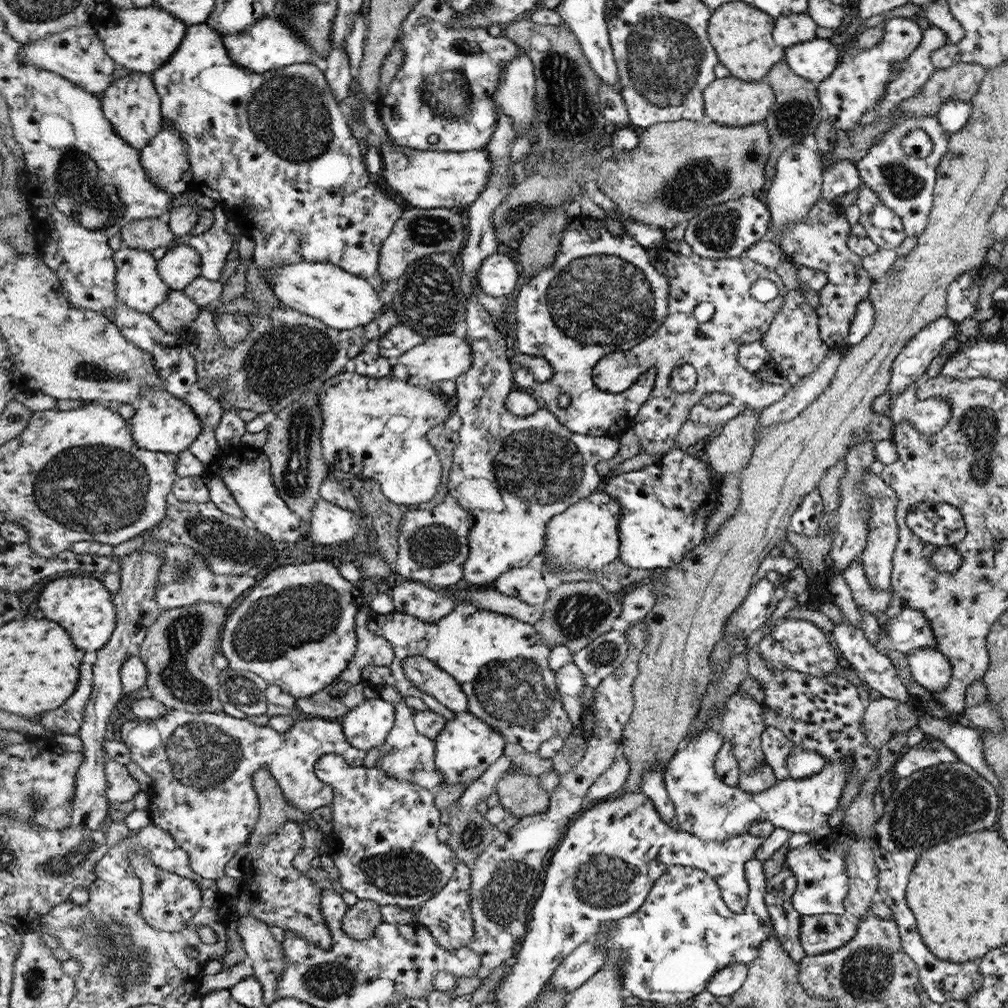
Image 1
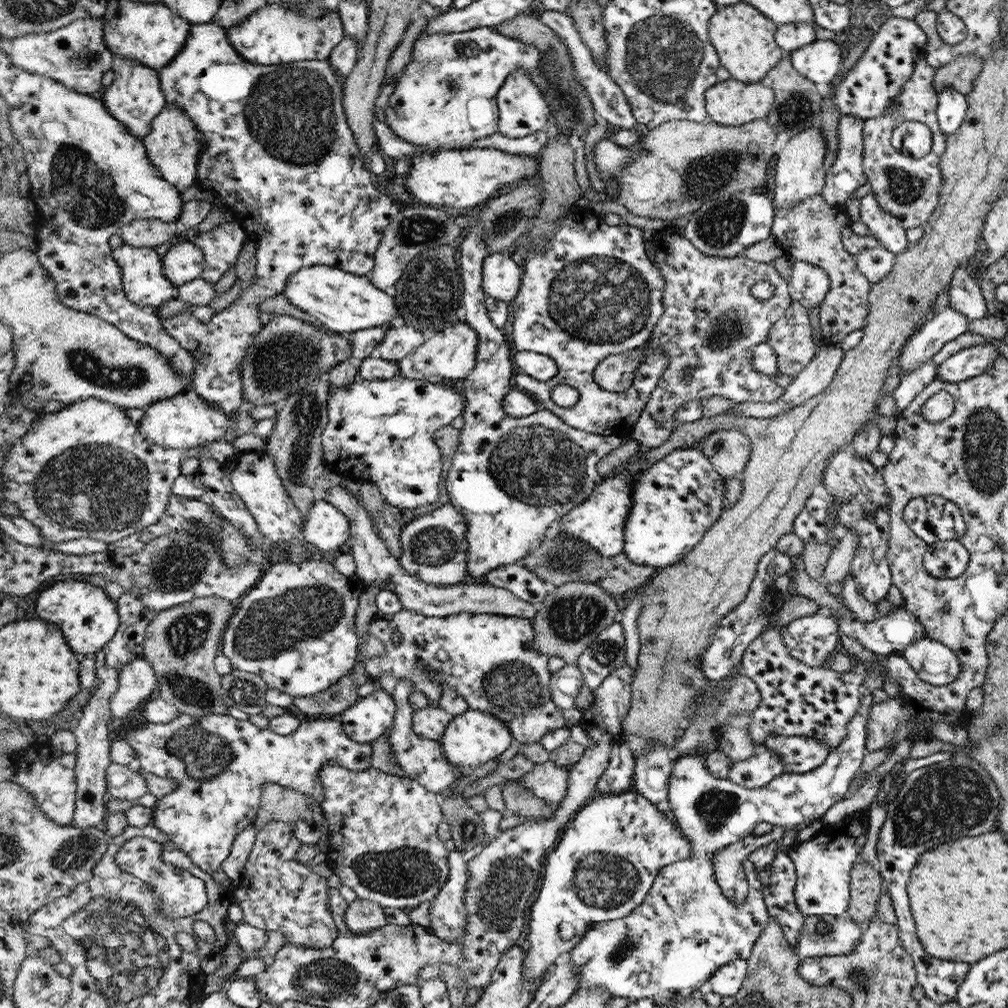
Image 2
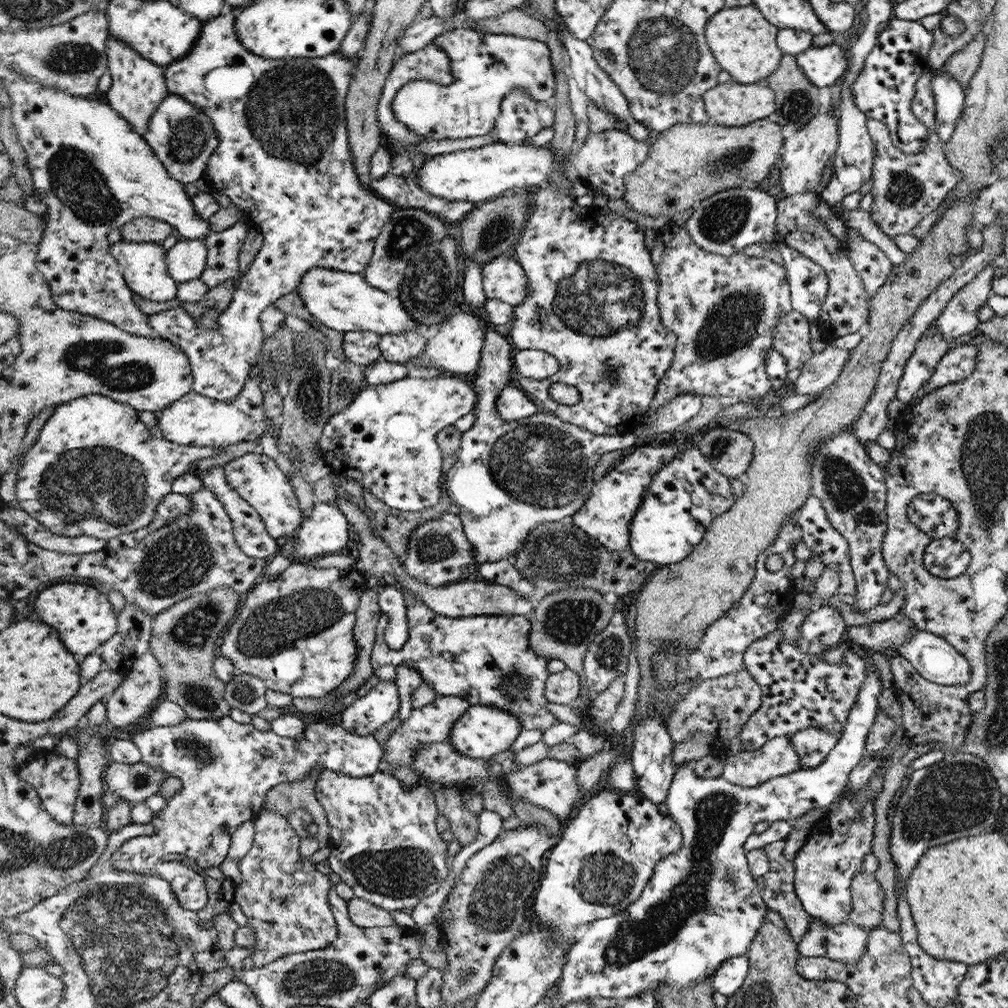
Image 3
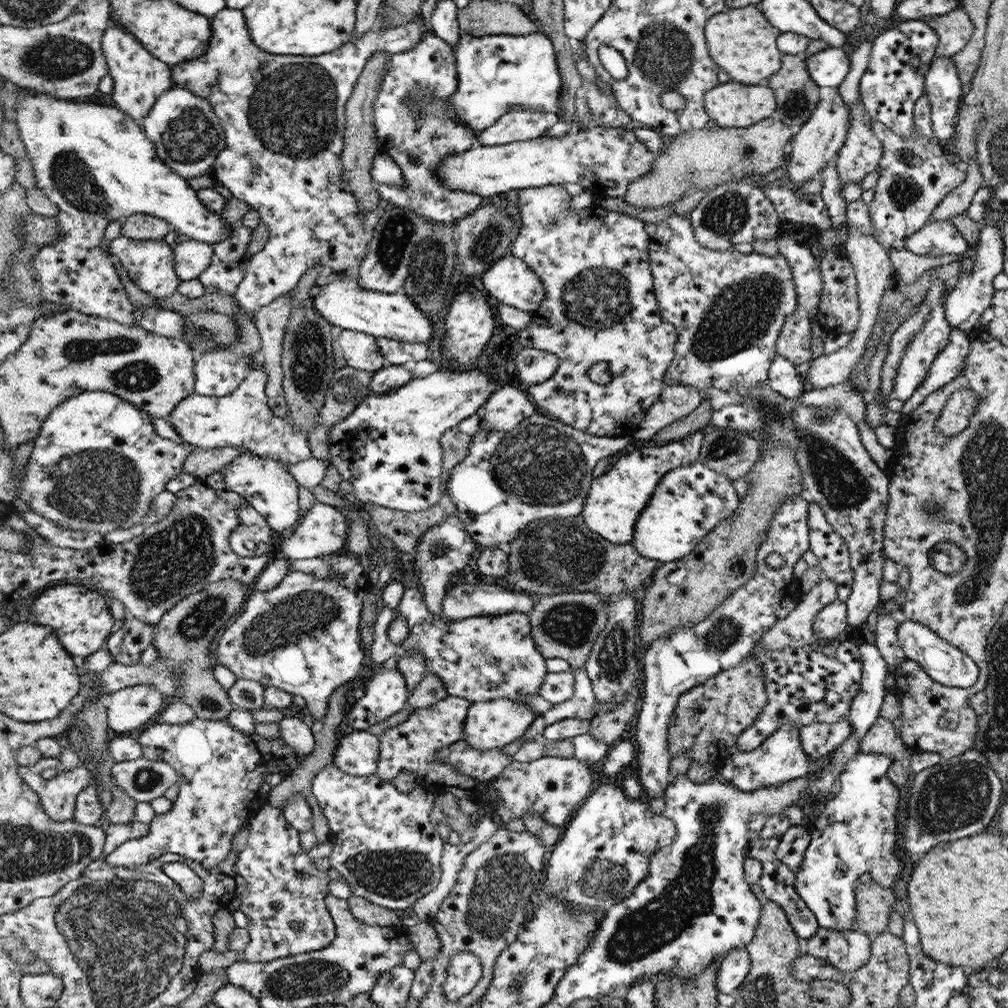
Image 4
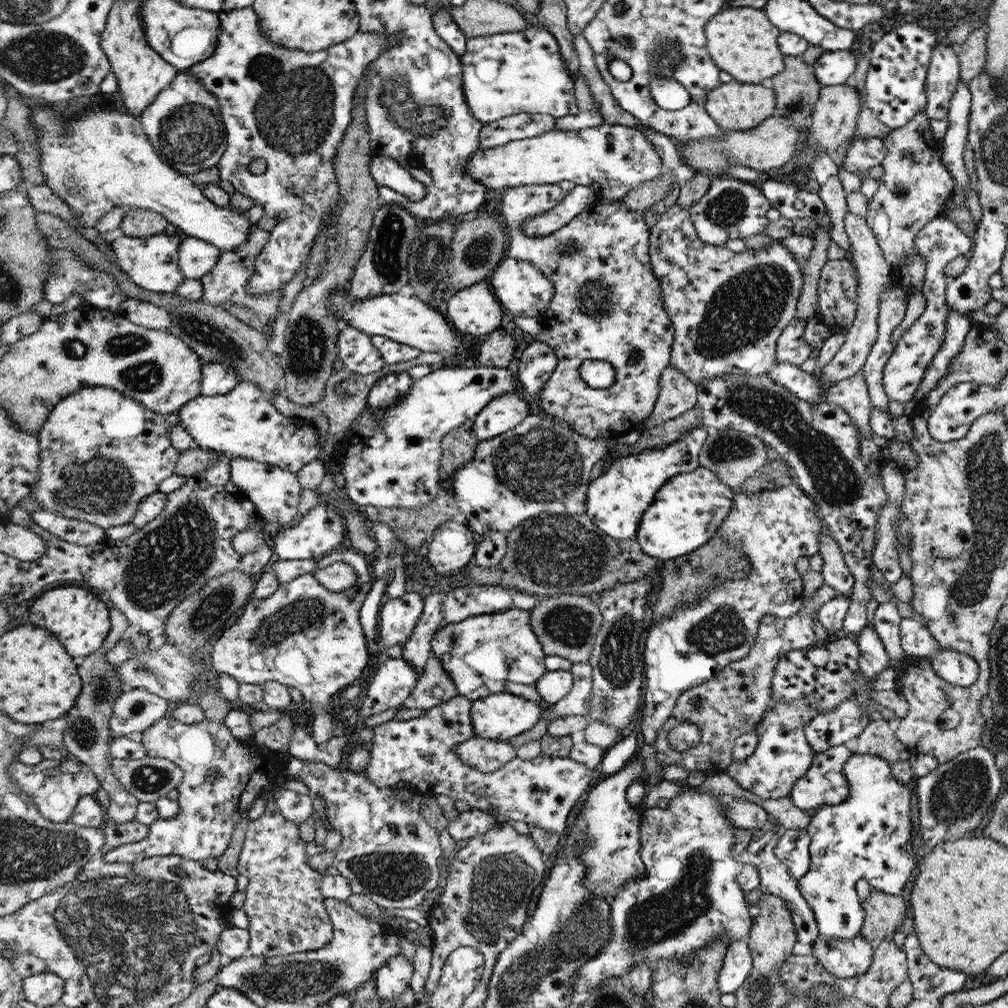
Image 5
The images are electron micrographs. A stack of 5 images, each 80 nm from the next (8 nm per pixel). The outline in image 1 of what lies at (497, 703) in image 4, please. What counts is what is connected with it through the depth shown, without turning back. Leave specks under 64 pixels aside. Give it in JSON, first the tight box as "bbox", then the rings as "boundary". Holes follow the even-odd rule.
{"bbox":[434,711,506,785],"boundary":[[[471,711],[456,713],[452,720],[447,722],[446,728],[434,739],[435,755],[434,762],[438,773],[444,777],[443,782],[446,785],[449,784],[468,784],[476,781],[483,775],[490,764],[494,764],[498,758],[502,756],[502,750],[504,750],[504,741],[506,737],[502,735],[502,732],[498,732],[494,728],[491,728],[487,721],[480,720],[475,713]]]}

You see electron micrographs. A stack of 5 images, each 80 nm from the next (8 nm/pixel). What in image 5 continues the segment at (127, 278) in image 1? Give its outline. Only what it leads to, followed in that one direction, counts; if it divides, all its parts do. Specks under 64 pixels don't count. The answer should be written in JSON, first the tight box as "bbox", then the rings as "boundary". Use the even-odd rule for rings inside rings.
{"bbox":[113,233,187,294],"boundary":[[[166,233],[142,238],[124,235],[114,241],[113,250],[119,257],[120,266],[142,289],[155,293],[177,294],[187,279],[180,264],[183,242],[182,238]]]}

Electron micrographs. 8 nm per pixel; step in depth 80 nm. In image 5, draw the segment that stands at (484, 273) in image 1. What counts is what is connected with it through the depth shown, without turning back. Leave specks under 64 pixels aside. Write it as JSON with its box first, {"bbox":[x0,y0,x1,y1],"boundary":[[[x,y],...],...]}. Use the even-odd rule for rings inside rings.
{"bbox":[488,256,556,318],"boundary":[[[505,256],[499,262],[499,266],[490,273],[488,279],[508,314],[537,318],[547,310],[548,303],[555,298],[556,288],[551,279],[526,260]]]}

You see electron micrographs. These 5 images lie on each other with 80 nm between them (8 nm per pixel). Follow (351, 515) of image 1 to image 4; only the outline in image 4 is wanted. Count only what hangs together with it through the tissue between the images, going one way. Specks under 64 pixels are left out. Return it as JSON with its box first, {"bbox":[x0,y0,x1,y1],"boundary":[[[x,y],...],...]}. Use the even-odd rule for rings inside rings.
{"bbox":[280,503,348,561],"boundary":[[[317,503],[315,507],[306,512],[299,528],[296,528],[294,533],[285,535],[283,543],[280,545],[280,552],[284,559],[290,561],[332,556],[346,544],[348,528],[346,518],[337,508]]]}

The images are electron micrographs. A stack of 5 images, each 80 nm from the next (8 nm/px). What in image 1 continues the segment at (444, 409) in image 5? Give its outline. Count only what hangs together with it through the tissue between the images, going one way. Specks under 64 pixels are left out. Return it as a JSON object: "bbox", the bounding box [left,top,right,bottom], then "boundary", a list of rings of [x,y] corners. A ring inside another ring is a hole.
{"bbox":[316,371,455,508],"boundary":[[[343,371],[328,379],[316,393],[324,416],[321,432],[323,456],[331,470],[362,474],[364,480],[378,481],[384,497],[398,506],[414,508],[433,501],[442,478],[442,462],[436,449],[428,442],[427,432],[433,426],[444,424],[450,412],[455,409],[455,401],[450,396],[444,396],[438,388],[424,388],[389,376],[379,379],[362,376],[356,371]]]}

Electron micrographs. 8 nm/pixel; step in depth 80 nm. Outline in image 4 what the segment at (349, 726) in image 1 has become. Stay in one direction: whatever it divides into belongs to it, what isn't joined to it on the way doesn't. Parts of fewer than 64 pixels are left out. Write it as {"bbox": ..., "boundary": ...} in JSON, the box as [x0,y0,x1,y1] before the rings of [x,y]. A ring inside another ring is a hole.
{"bbox":[343,667,409,731],"boundary":[[[397,667],[375,668],[365,690],[361,698],[351,700],[344,715],[343,722],[355,731],[368,731],[373,724],[390,719],[407,707],[409,691],[403,673]]]}

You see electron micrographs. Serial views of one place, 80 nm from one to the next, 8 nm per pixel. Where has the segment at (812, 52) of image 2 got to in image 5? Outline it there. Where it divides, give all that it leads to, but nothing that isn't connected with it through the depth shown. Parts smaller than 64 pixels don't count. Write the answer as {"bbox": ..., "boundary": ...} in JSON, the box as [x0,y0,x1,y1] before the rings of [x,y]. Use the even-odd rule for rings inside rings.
{"bbox":[810,51,856,87],"boundary":[[[850,51],[826,52],[814,61],[810,67],[824,87],[845,84],[856,70],[856,58]]]}

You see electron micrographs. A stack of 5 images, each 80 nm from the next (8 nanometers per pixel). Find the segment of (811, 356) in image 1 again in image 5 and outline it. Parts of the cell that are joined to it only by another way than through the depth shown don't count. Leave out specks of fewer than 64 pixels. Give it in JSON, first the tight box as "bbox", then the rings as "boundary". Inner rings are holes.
{"bbox":[777,318,811,366],"boundary":[[[794,318],[782,331],[778,340],[777,362],[787,362],[794,366],[800,365],[811,357],[811,345],[804,334],[807,321]]]}

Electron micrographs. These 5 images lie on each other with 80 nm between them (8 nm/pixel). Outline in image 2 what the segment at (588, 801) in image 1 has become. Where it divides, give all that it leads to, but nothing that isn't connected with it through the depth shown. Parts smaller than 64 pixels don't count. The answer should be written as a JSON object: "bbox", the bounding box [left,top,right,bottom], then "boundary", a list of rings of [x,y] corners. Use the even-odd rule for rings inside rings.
{"bbox":[596,744,635,796],"boundary":[[[616,744],[612,748],[608,768],[596,783],[597,796],[633,790],[634,776],[635,758],[632,751],[624,744]]]}

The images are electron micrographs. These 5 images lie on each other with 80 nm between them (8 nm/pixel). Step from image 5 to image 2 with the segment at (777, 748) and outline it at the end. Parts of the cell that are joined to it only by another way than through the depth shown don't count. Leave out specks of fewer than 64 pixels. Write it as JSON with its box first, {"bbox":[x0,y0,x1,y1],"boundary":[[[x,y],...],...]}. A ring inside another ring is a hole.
{"bbox":[728,747,784,788],"boundary":[[[762,747],[748,760],[734,760],[728,773],[728,780],[744,788],[762,788],[771,780],[784,774],[781,758],[773,750]]]}

